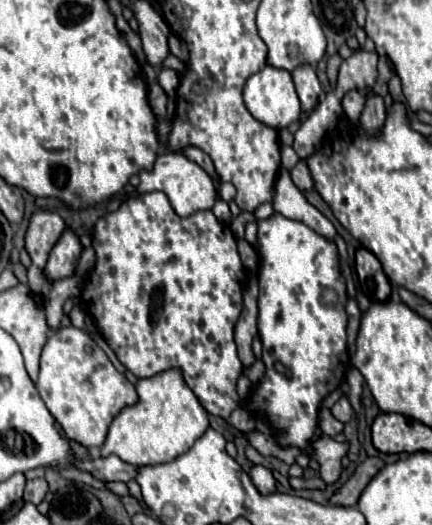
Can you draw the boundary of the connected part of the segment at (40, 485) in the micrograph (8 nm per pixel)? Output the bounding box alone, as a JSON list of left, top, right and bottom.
[23,479,47,505]

